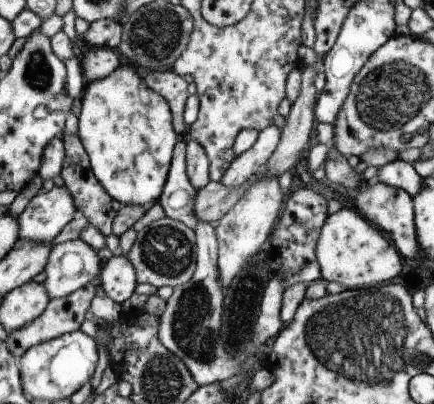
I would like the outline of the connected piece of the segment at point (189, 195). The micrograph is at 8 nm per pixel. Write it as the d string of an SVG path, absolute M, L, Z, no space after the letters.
M184 138L177 140L172 150L170 167L157 202L165 213L165 217L181 221L193 230L196 218L192 213L192 202L197 192L185 174L186 144Z

